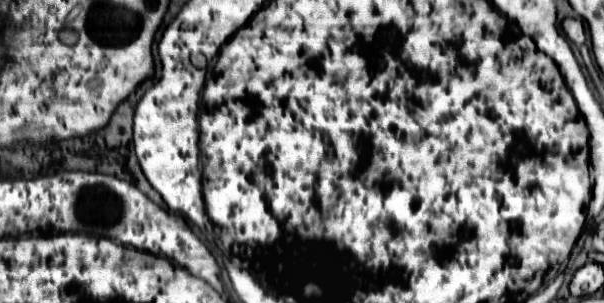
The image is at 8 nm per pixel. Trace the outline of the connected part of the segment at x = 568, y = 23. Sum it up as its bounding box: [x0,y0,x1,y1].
[561,18,585,46]

